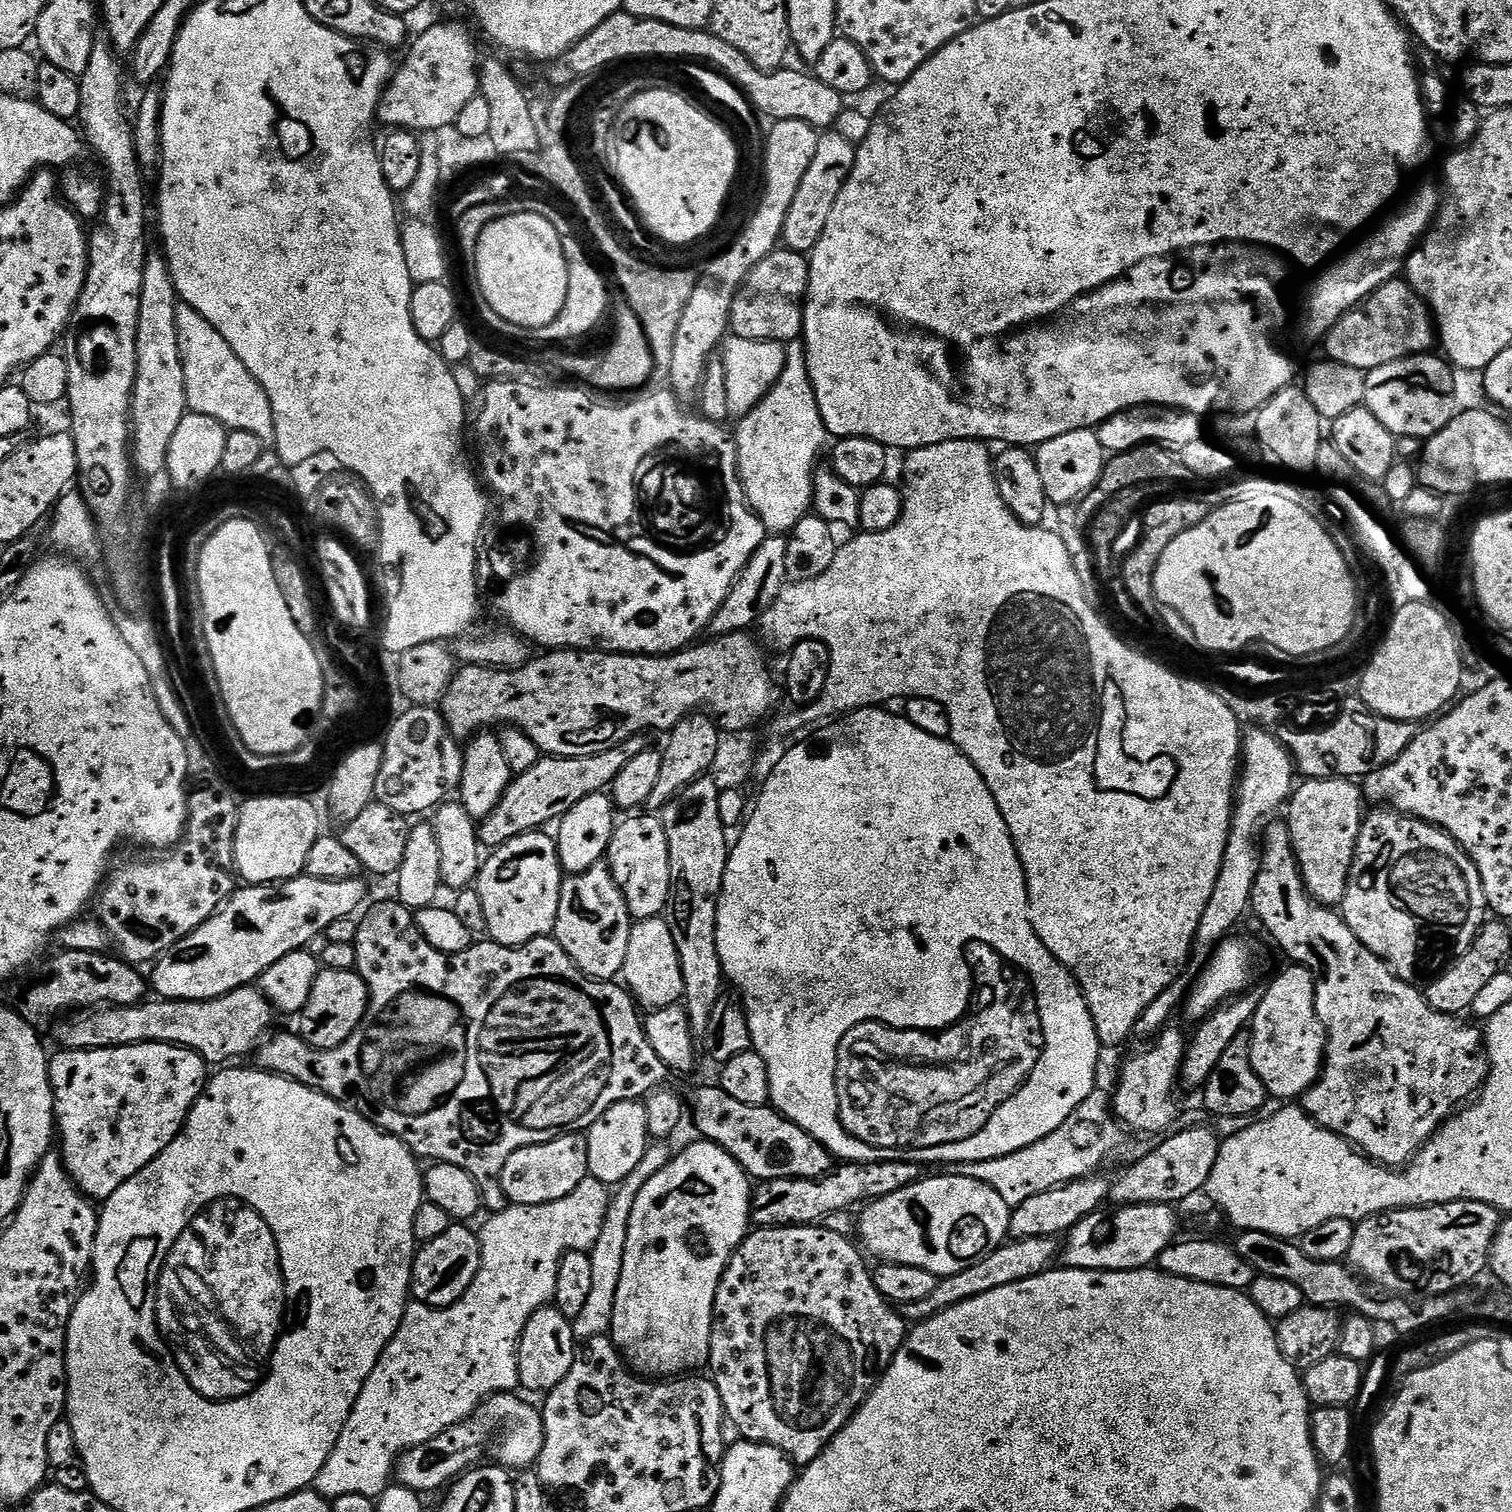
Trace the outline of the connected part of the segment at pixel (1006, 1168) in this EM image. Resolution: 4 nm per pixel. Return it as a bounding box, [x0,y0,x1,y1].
[942,1088,1151,1208]

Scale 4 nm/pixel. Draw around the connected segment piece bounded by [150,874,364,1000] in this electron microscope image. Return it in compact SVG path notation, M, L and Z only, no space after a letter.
M301 874L275 886L241 887L233 892L219 912L215 912L209 920L202 922L202 926L195 928L189 936L182 938L169 952L155 961L151 969L152 980L150 976L151 991L153 988L157 997L166 1000L213 1000L239 988L249 987L253 982L259 981L265 970L274 966L274 962L286 958L286 954L291 952L307 949L308 943L315 936L323 937L331 923L347 920L359 913L360 903L364 900L362 881L363 879L357 878L346 882L330 882Z

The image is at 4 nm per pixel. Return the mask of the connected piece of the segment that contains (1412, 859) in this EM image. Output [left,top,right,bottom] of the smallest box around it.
[1342,810,1486,986]

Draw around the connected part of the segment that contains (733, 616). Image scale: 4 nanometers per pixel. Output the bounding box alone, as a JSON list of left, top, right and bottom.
[707,534,788,638]

